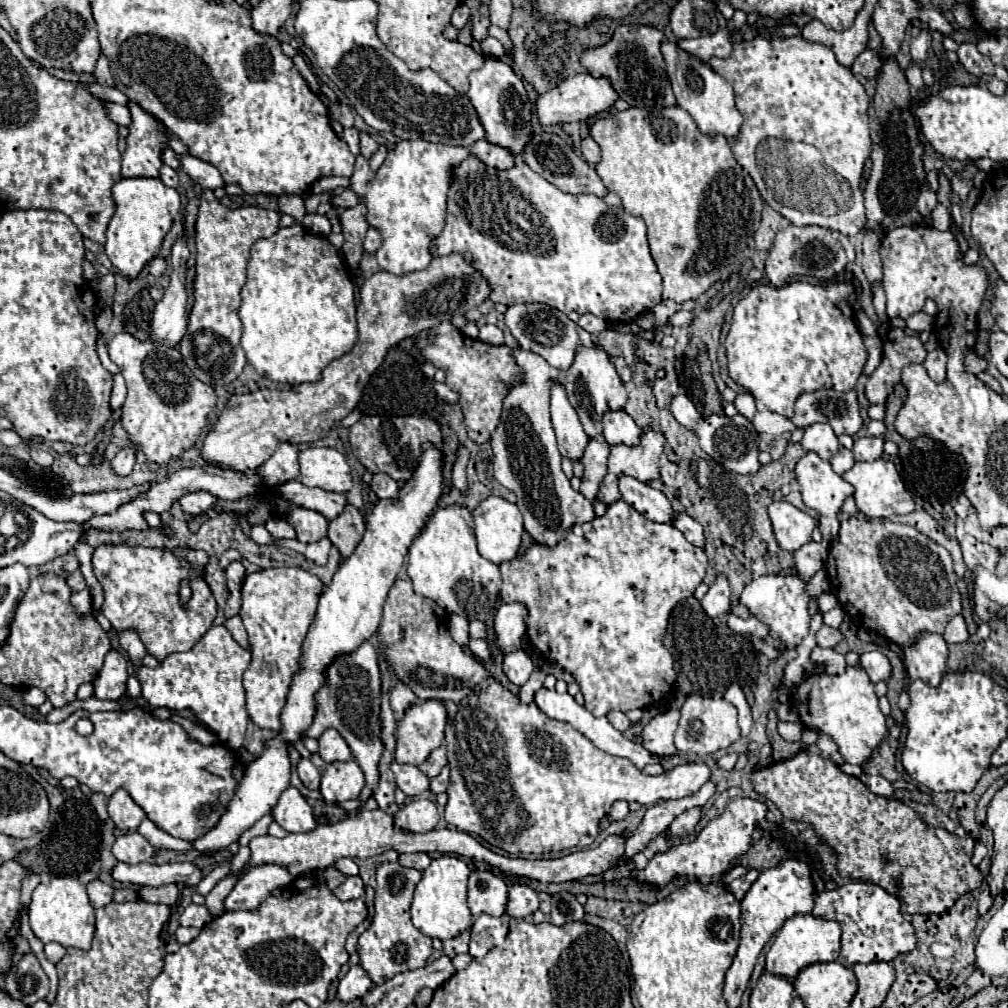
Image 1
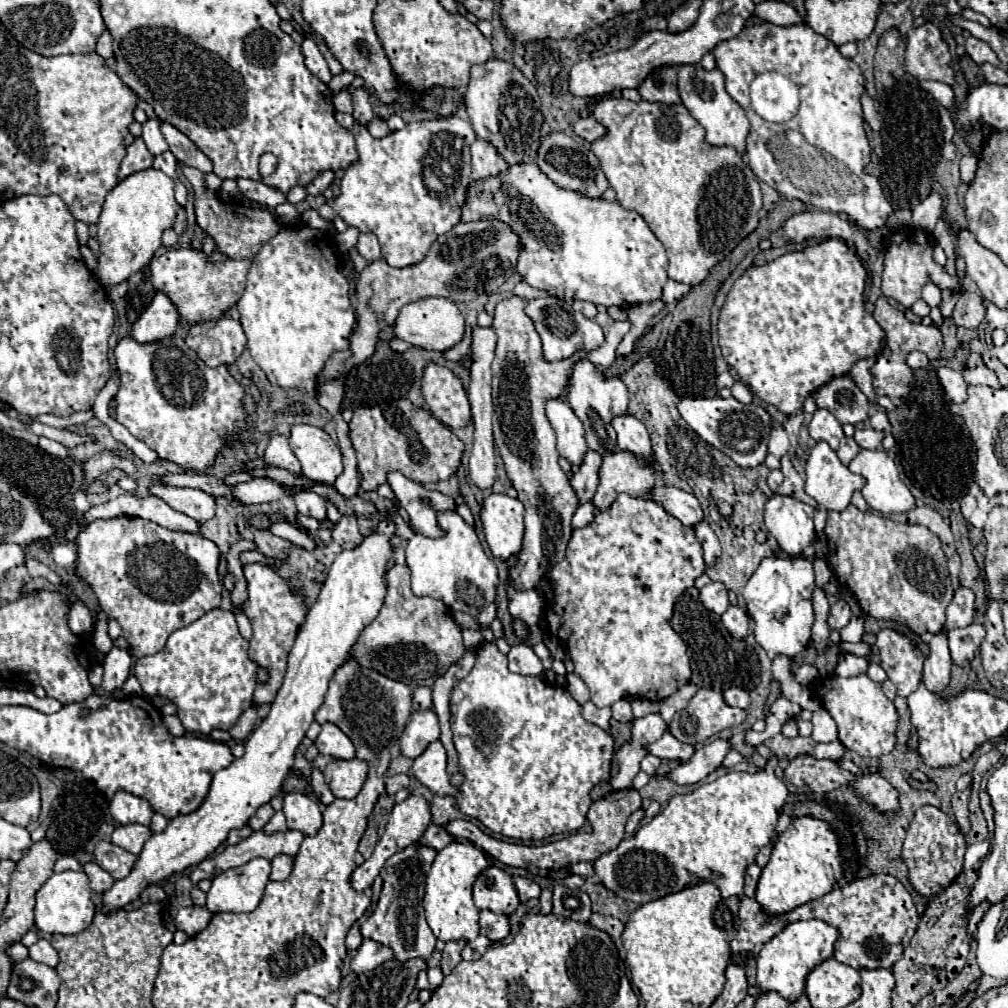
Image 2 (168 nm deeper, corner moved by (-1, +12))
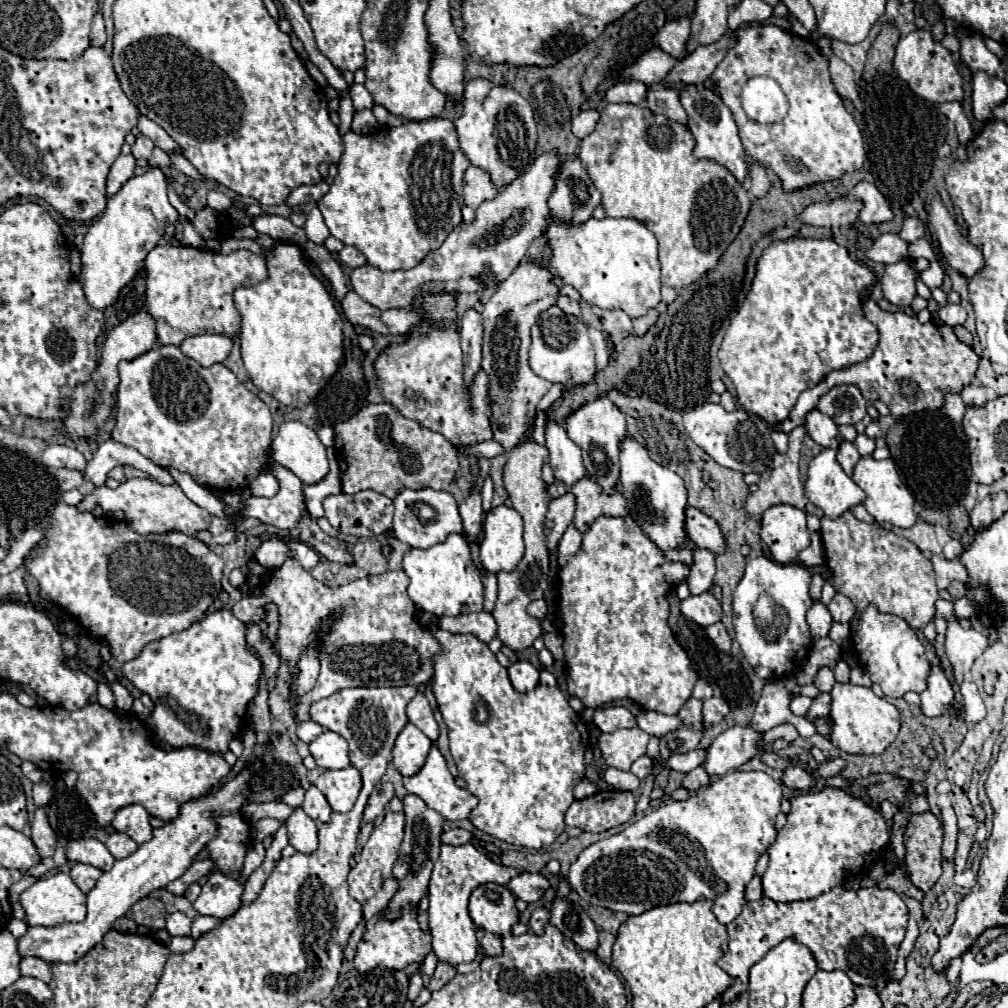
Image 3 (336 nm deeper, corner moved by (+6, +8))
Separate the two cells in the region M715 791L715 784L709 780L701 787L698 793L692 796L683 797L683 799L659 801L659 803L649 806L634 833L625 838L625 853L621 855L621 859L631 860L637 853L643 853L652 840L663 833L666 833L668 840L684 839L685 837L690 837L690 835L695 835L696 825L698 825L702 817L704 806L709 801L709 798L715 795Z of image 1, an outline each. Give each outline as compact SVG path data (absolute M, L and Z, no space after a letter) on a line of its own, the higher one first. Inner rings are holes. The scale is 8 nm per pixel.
M709 780L698 793L692 796L683 797L683 799L659 801L659 803L649 806L634 833L625 838L625 853L621 855L621 859L631 860L637 853L643 853L653 839L667 832L670 823L676 817L692 807L704 807L709 798L715 795L715 791L715 784Z
M703 806L692 807L684 811L670 823L666 832L666 838L668 840L684 839L685 837L690 837L690 835L695 835L696 825L698 825L703 812Z

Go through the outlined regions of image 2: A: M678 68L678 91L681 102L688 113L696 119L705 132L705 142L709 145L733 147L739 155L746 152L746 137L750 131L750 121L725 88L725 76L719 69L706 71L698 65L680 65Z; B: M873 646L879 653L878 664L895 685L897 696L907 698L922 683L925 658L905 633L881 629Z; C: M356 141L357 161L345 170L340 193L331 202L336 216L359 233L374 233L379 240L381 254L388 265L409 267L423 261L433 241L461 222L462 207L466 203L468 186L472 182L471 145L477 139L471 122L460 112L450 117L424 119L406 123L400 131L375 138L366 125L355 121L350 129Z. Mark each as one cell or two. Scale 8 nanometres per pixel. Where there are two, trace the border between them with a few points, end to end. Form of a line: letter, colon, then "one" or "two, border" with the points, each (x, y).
A: one
B: one
C: one

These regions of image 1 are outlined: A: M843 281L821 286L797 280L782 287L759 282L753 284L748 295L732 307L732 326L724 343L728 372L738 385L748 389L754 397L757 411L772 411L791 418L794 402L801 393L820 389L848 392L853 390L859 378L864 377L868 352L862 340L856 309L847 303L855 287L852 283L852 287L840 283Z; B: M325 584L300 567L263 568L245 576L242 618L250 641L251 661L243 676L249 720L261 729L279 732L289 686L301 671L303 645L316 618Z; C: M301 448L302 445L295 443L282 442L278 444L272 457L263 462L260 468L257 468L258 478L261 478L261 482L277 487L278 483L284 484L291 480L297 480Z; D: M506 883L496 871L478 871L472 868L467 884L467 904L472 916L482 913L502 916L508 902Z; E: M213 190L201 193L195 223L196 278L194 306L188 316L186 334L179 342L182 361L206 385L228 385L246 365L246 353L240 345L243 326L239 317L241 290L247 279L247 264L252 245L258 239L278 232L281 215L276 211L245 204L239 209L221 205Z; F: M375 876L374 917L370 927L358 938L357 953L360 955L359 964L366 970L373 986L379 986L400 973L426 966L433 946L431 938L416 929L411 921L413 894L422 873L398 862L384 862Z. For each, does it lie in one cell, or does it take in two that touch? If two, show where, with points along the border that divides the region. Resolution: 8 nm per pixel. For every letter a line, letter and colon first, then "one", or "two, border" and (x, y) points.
A: one
B: one
C: one
D: one
E: one
F: one

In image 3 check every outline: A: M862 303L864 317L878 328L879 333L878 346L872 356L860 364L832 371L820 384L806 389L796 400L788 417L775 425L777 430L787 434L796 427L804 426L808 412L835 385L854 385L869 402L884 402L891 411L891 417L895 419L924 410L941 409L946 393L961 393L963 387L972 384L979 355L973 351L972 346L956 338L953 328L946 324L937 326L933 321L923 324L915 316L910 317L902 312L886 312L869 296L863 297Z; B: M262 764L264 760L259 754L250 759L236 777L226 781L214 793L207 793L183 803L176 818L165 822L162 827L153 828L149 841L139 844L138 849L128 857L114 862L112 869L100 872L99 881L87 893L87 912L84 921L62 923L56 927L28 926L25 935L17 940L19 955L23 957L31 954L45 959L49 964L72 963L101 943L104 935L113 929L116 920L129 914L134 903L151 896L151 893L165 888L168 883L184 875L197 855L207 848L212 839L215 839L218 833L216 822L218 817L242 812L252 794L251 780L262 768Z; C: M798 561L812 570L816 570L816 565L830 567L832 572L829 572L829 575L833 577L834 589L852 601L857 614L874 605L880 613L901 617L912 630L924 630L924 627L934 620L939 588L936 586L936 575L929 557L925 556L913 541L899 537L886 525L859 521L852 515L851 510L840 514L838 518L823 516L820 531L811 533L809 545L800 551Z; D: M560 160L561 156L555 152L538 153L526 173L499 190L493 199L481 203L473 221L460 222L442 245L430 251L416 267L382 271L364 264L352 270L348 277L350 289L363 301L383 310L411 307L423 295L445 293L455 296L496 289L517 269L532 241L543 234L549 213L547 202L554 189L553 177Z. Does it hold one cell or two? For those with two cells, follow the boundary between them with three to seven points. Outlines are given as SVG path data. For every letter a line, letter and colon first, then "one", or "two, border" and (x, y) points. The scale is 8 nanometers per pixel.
A: one
B: one
C: two, border (819, 532), (823, 548), (825, 564)
D: one

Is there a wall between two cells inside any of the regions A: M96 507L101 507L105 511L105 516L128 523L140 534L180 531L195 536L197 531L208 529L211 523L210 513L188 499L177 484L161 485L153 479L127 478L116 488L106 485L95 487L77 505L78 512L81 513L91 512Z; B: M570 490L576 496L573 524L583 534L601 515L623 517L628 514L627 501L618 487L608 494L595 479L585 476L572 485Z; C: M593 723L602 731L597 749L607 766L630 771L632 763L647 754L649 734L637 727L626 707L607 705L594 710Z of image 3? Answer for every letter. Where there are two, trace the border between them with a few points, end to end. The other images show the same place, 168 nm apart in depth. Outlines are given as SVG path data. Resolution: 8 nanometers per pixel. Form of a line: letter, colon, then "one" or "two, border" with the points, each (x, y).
A: one
B: one
C: two, border (636, 726), (617, 728), (612, 732), (602, 733)

